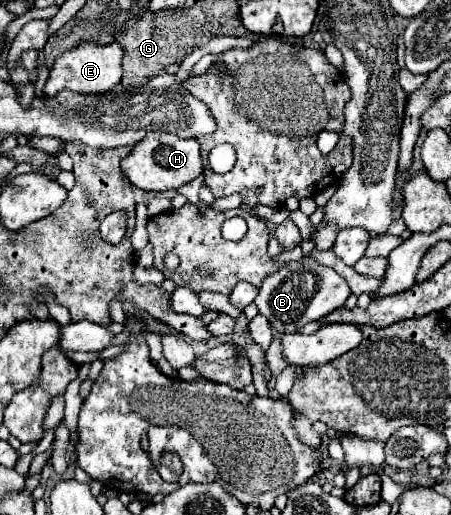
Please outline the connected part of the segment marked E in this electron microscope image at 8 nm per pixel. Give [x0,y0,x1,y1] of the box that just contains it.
[43,43,123,97]

